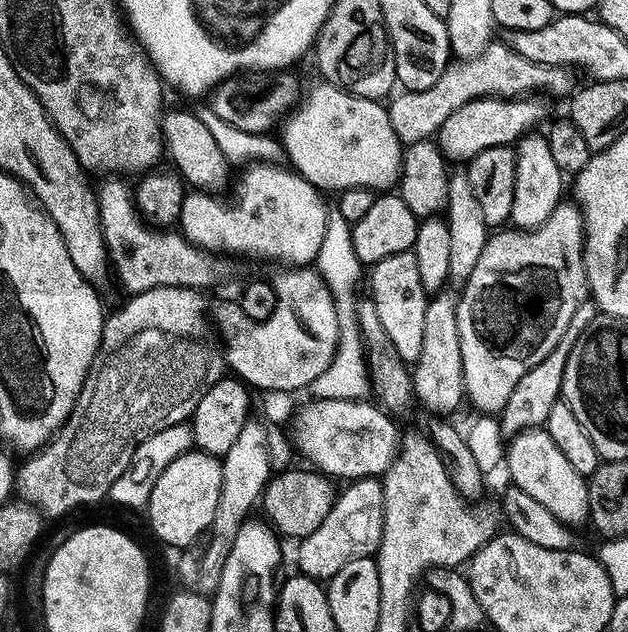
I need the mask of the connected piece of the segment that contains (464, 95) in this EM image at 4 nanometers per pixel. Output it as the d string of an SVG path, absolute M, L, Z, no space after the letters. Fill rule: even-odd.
M492 43L486 45L475 57L452 60L445 67L441 79L433 83L433 87L412 93L403 91L400 92L400 97L392 96L387 114L393 123L393 131L397 131L397 139L403 142L404 146L408 146L434 138L441 123L445 123L445 119L449 119L449 115L453 115L457 107L476 101L479 97L519 99L524 95L548 93L551 97L566 98L577 88L574 75L576 76L570 68L533 63L533 59L517 55L517 51L513 51L505 43Z

